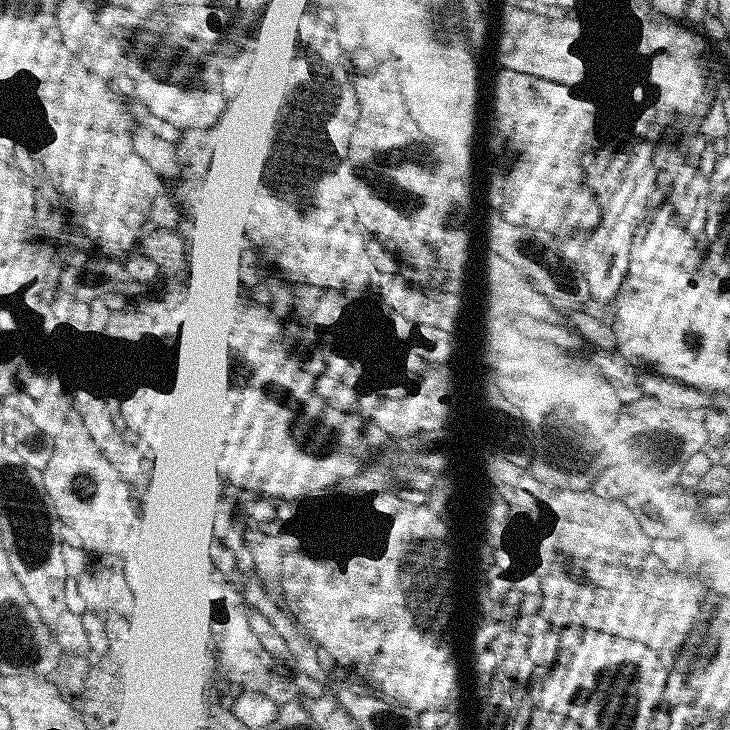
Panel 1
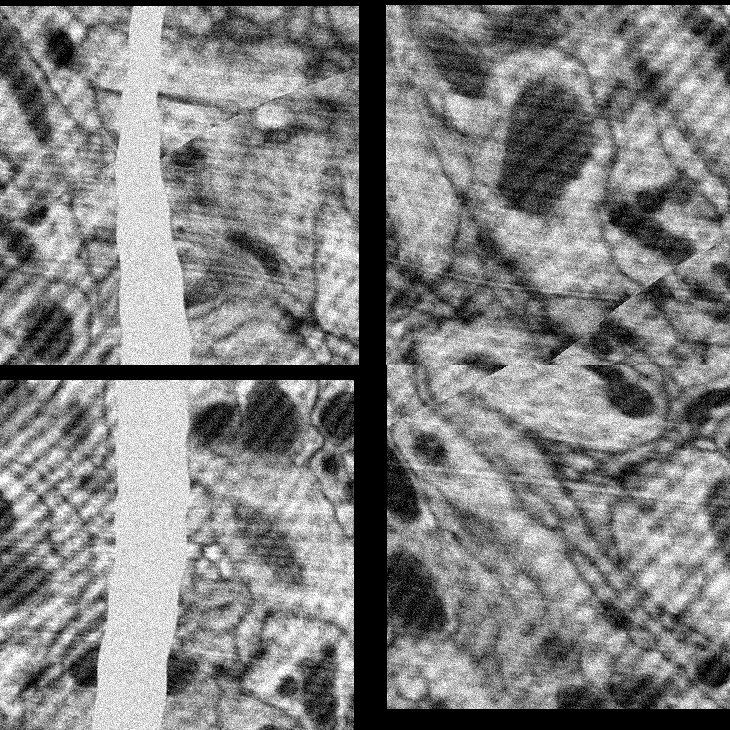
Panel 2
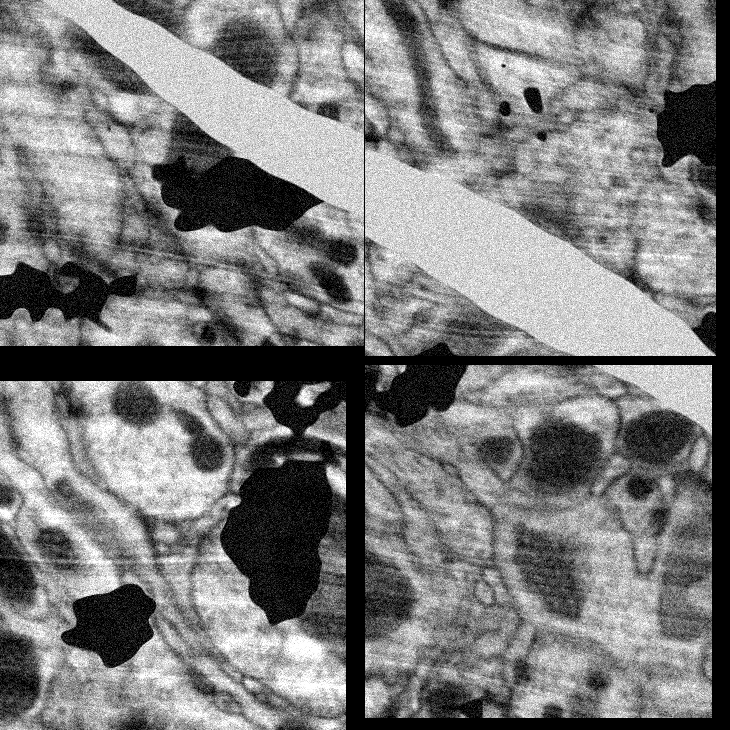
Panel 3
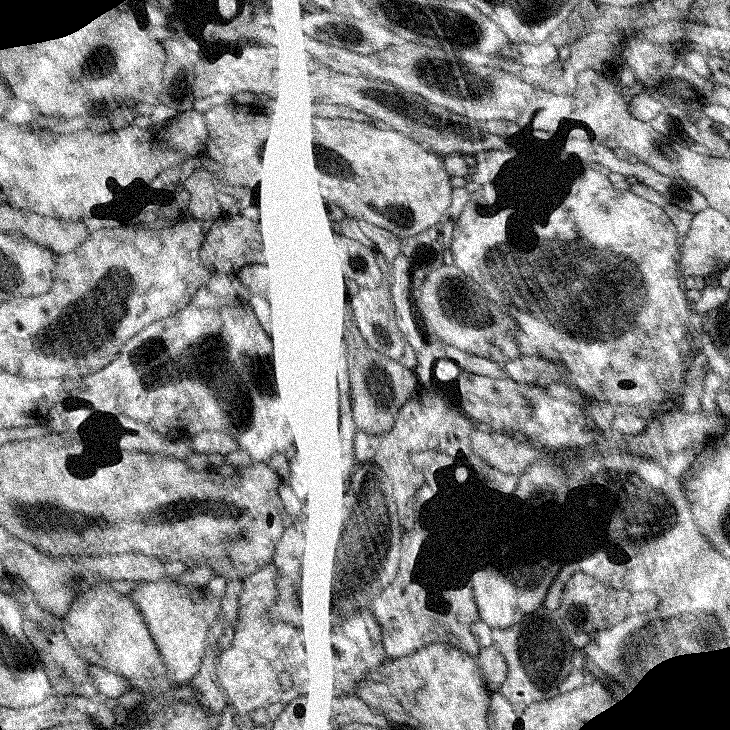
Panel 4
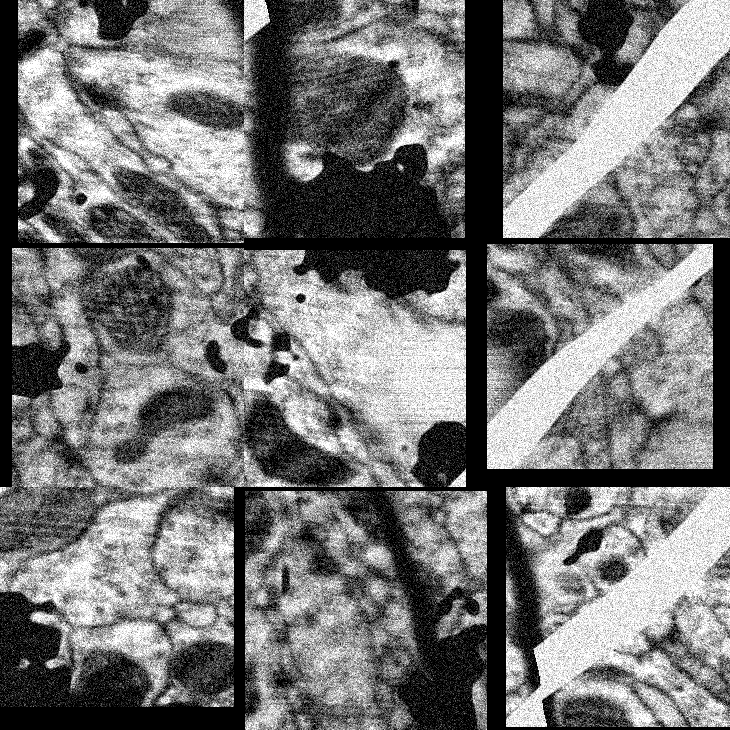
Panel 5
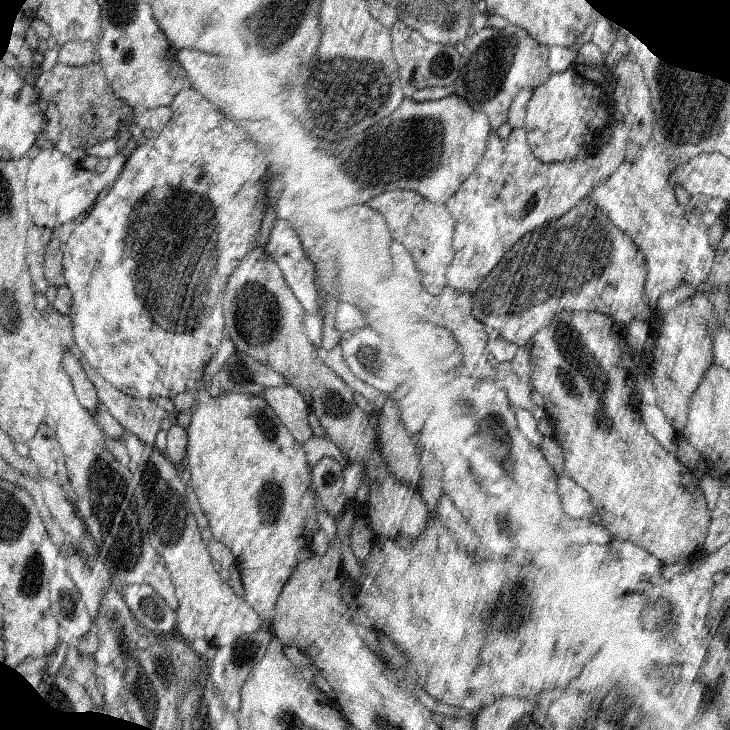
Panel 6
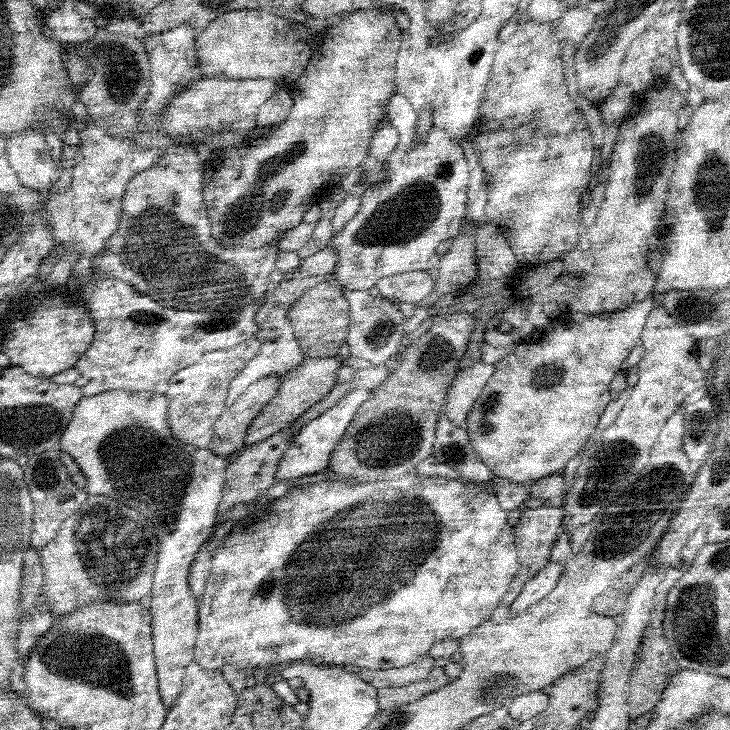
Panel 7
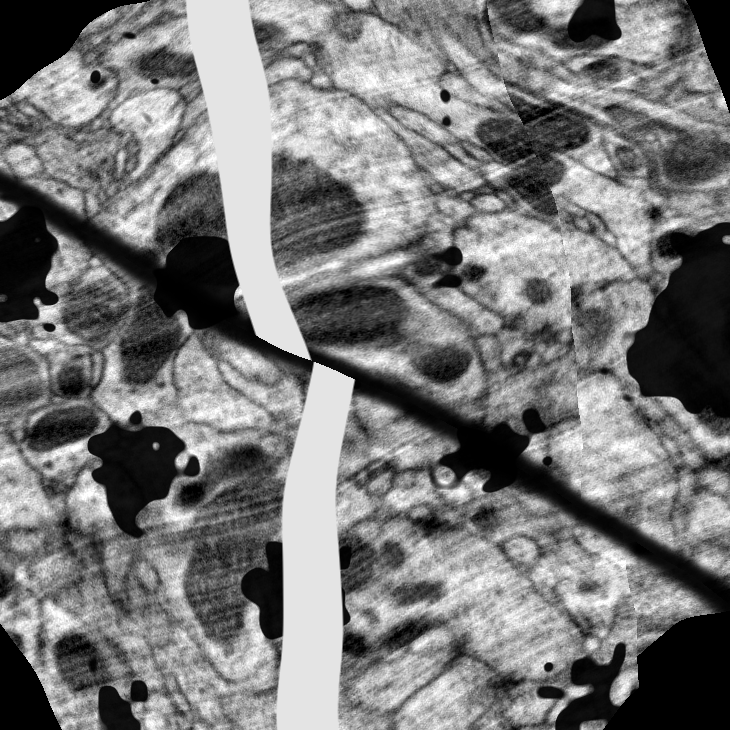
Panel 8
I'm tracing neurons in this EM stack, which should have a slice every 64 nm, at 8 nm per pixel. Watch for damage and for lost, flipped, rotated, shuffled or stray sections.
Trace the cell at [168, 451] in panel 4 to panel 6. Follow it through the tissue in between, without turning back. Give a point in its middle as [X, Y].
[576, 500]

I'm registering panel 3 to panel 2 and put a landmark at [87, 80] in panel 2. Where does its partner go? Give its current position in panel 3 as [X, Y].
[467, 28]

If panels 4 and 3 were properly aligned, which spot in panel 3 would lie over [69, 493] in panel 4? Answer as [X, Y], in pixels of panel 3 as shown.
[381, 21]

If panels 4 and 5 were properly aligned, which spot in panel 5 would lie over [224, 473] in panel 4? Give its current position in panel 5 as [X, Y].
[383, 441]

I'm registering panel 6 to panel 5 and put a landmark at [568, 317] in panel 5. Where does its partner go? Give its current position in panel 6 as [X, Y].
[38, 485]

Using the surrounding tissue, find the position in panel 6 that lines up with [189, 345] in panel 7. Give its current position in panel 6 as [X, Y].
[475, 240]

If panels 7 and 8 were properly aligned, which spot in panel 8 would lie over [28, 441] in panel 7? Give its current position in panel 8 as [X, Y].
[64, 410]

